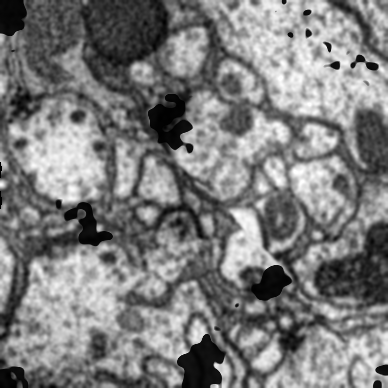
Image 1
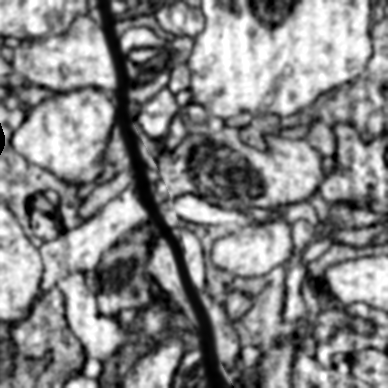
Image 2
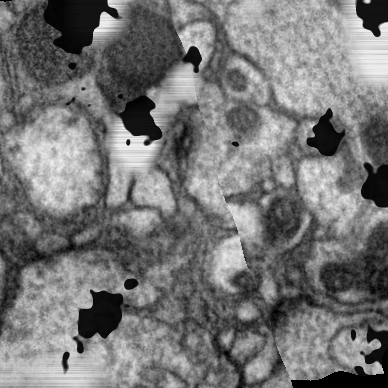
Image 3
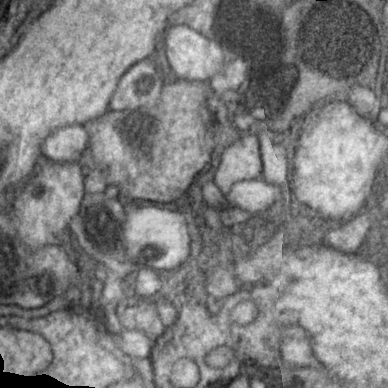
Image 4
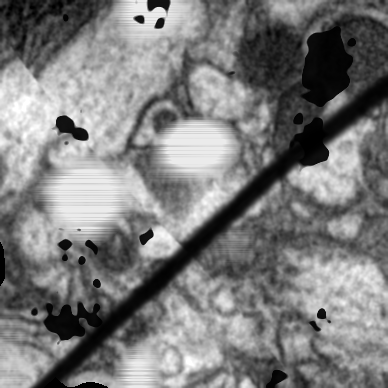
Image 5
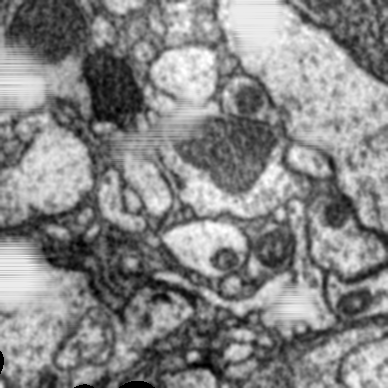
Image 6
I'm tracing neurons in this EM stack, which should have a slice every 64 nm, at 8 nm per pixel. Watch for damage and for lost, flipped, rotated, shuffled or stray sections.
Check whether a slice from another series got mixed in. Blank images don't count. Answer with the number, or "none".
2

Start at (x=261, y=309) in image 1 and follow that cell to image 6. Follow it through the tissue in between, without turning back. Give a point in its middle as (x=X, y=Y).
(x=231, y=286)

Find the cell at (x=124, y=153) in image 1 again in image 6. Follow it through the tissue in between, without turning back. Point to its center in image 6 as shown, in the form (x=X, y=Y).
(x=109, y=191)

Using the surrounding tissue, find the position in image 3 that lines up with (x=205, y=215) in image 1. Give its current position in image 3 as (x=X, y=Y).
(x=200, y=220)

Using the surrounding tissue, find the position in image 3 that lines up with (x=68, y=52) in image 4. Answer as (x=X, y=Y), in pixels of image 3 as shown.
(x=312, y=47)

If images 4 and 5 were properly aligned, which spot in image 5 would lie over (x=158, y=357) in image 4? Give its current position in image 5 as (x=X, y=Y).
(x=135, y=339)

